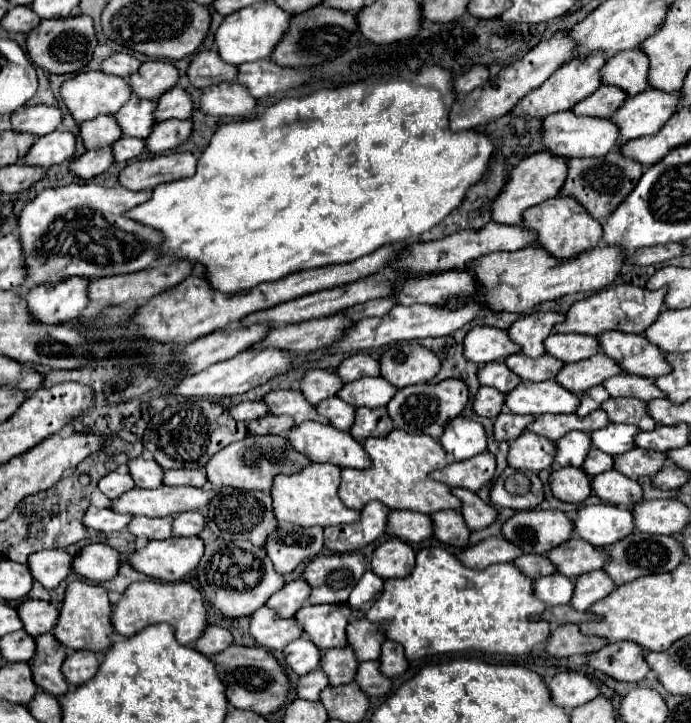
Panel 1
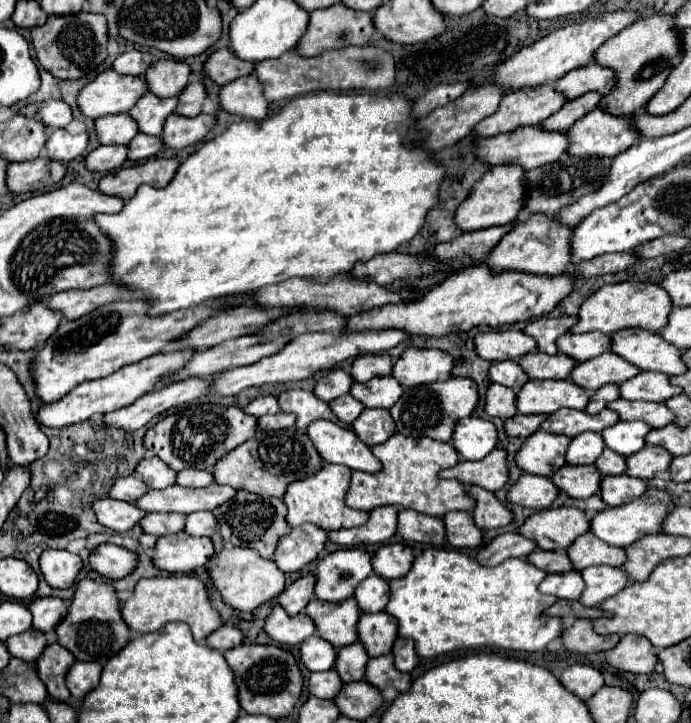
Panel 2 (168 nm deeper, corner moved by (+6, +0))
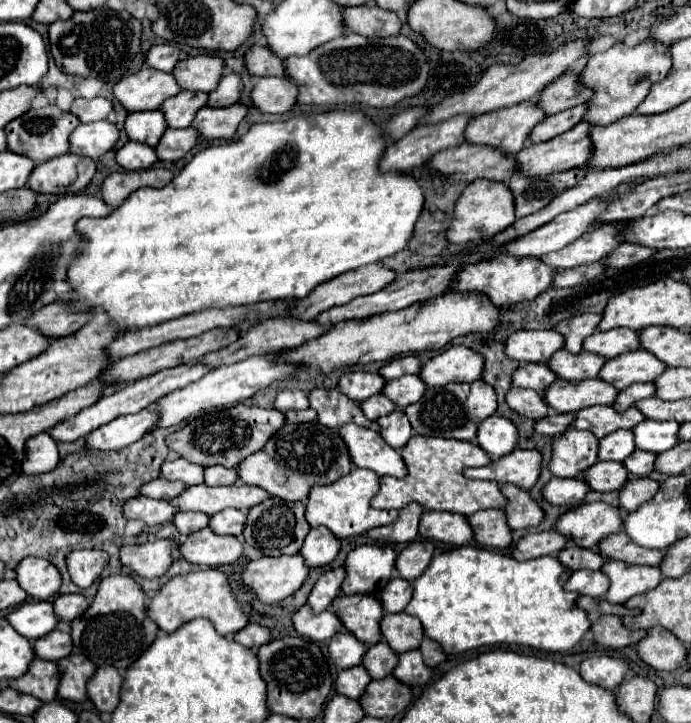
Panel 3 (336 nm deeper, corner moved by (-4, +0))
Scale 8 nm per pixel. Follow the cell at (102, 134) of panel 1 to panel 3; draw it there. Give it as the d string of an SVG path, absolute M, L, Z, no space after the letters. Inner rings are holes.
M140 111L140 113L130 113L126 119L126 135L132 141L140 141L140 143L148 143L150 147L154 147L162 133L168 129L166 121L164 121L164 113L162 111Z

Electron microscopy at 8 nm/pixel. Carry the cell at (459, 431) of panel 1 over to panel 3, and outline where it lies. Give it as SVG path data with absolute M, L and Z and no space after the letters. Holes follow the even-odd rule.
M492 415L480 423L476 441L490 457L500 459L518 447L518 429L510 419Z

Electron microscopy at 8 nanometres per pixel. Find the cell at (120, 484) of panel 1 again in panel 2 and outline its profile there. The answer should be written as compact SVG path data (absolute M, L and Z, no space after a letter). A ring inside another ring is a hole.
M130 475L130 477L122 477L116 479L114 485L110 487L110 497L112 499L120 499L120 501L136 501L138 497L142 497L148 491L148 487L144 485L144 481L138 475Z

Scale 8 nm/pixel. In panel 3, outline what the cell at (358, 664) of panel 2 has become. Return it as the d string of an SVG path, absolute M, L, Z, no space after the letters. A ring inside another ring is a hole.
M380 641L372 647L368 647L362 665L368 669L368 673L372 675L372 679L384 679L386 675L390 675L394 671L398 663L398 655L390 649L390 645L386 641Z

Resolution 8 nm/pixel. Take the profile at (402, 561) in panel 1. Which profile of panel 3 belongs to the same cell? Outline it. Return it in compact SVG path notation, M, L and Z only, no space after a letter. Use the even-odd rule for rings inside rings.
M432 541L410 543L396 559L396 569L398 569L400 577L406 581L414 581L416 577L420 577L428 569L428 565L434 557L434 549L436 547Z

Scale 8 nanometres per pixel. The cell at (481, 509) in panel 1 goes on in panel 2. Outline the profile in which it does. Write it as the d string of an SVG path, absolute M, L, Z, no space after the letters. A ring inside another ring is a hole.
M476 485L468 487L466 493L476 501L476 507L472 509L472 519L478 529L498 529L506 527L512 521L512 513L494 497L494 493Z

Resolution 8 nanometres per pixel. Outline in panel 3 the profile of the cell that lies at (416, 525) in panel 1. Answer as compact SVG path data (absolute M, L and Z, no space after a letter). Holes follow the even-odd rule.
M426 511L420 519L420 537L460 547L474 541L474 531L464 515Z

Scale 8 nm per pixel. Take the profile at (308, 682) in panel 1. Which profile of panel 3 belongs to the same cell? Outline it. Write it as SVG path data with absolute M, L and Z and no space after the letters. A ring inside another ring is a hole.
M362 665L342 669L336 679L336 691L350 699L358 699L370 681L372 681L372 677L368 677L368 671Z

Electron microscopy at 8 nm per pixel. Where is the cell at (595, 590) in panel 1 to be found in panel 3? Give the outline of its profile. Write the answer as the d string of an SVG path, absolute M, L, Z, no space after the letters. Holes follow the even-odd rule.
M608 561L602 571L610 577L610 589L606 599L610 603L626 603L630 597L654 589L662 581L658 567L628 565L622 561Z

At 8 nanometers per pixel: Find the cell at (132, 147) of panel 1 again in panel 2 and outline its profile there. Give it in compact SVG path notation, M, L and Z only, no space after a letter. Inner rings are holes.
M138 133L138 137L134 137L134 141L130 141L130 145L128 145L128 161L134 163L134 161L150 159L160 149L162 149L160 137L150 137L150 135Z

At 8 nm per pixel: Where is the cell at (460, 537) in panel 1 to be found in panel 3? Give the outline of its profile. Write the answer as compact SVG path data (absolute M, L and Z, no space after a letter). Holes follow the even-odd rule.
M502 509L478 511L470 515L468 521L480 545L492 547L492 549L508 549L508 545L512 545L512 529L508 527L508 521Z

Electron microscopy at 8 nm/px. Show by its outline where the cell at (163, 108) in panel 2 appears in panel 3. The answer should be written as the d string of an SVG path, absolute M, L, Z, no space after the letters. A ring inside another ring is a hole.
M184 91L164 101L162 113L166 115L168 127L174 127L174 129L190 127L196 117L196 111L202 109L206 101L208 101L208 93L194 93L194 91Z

